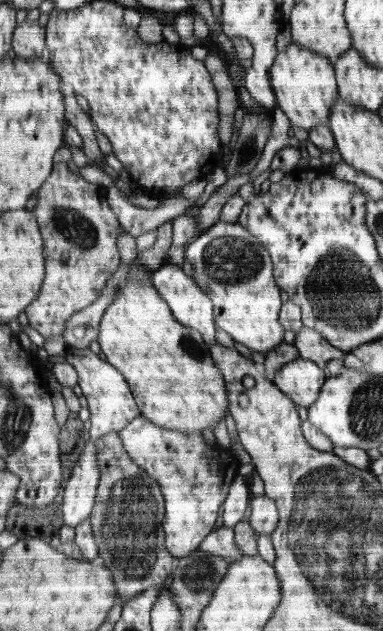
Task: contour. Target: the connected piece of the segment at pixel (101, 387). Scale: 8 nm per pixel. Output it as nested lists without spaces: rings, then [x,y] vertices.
[[[69,347],[64,354],[64,359],[76,370],[77,384],[80,385],[88,402],[88,409],[91,414],[87,423],[87,430],[92,439],[96,440],[113,431],[119,432],[134,418],[141,415],[129,385],[127,385],[120,371],[105,359],[102,360],[100,356],[94,354],[89,347],[82,350]]]

